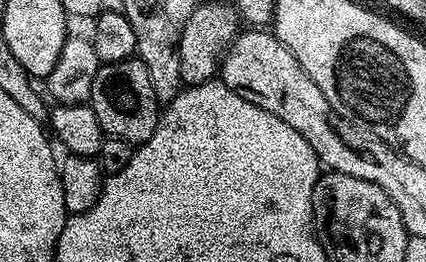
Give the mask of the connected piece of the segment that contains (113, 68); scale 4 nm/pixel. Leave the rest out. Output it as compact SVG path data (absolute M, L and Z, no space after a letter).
M136 55L101 64L98 75L94 75L90 104L107 136L122 139L134 147L154 135L154 127L162 112L162 104L155 98L146 65Z

